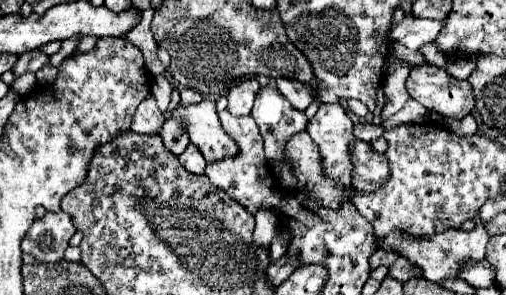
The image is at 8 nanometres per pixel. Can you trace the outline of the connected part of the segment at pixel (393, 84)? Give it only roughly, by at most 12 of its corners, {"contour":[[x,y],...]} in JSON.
{"contour":[[402,59],[386,77],[382,117],[398,113],[410,99],[406,80],[412,65]]}

